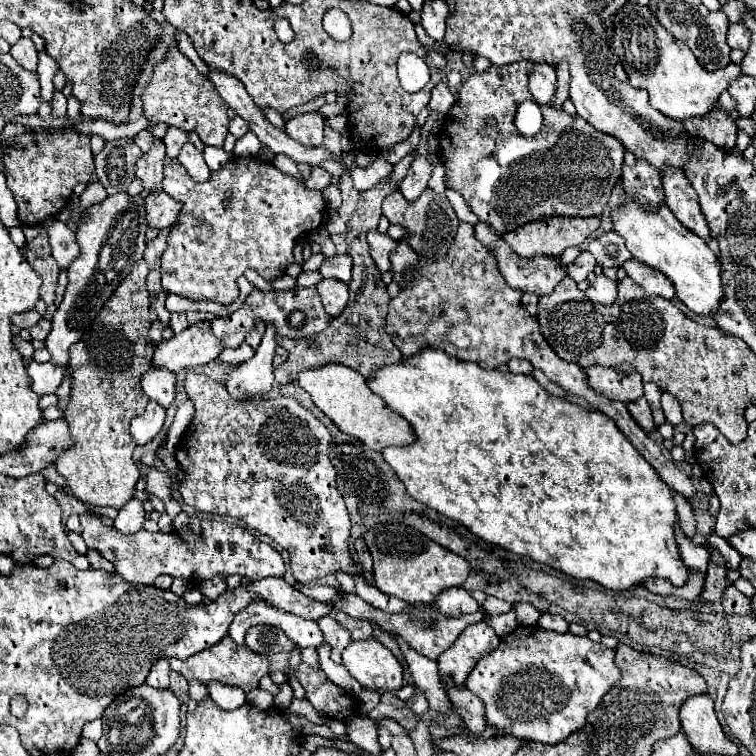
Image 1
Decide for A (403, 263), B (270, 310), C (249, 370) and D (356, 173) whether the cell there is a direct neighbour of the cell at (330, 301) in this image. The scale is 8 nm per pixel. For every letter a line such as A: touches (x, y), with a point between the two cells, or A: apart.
A: apart
B: touches (322, 302)
C: apart
D: apart

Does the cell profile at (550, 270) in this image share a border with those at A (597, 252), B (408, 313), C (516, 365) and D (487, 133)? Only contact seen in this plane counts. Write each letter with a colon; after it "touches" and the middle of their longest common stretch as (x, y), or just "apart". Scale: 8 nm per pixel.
A: apart
B: touches (495, 262)
C: apart
D: touches (492, 227)

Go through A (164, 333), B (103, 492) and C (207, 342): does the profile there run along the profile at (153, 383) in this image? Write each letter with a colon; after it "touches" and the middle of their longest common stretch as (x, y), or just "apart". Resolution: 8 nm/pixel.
A: apart
B: touches (141, 385)
C: touches (163, 367)

